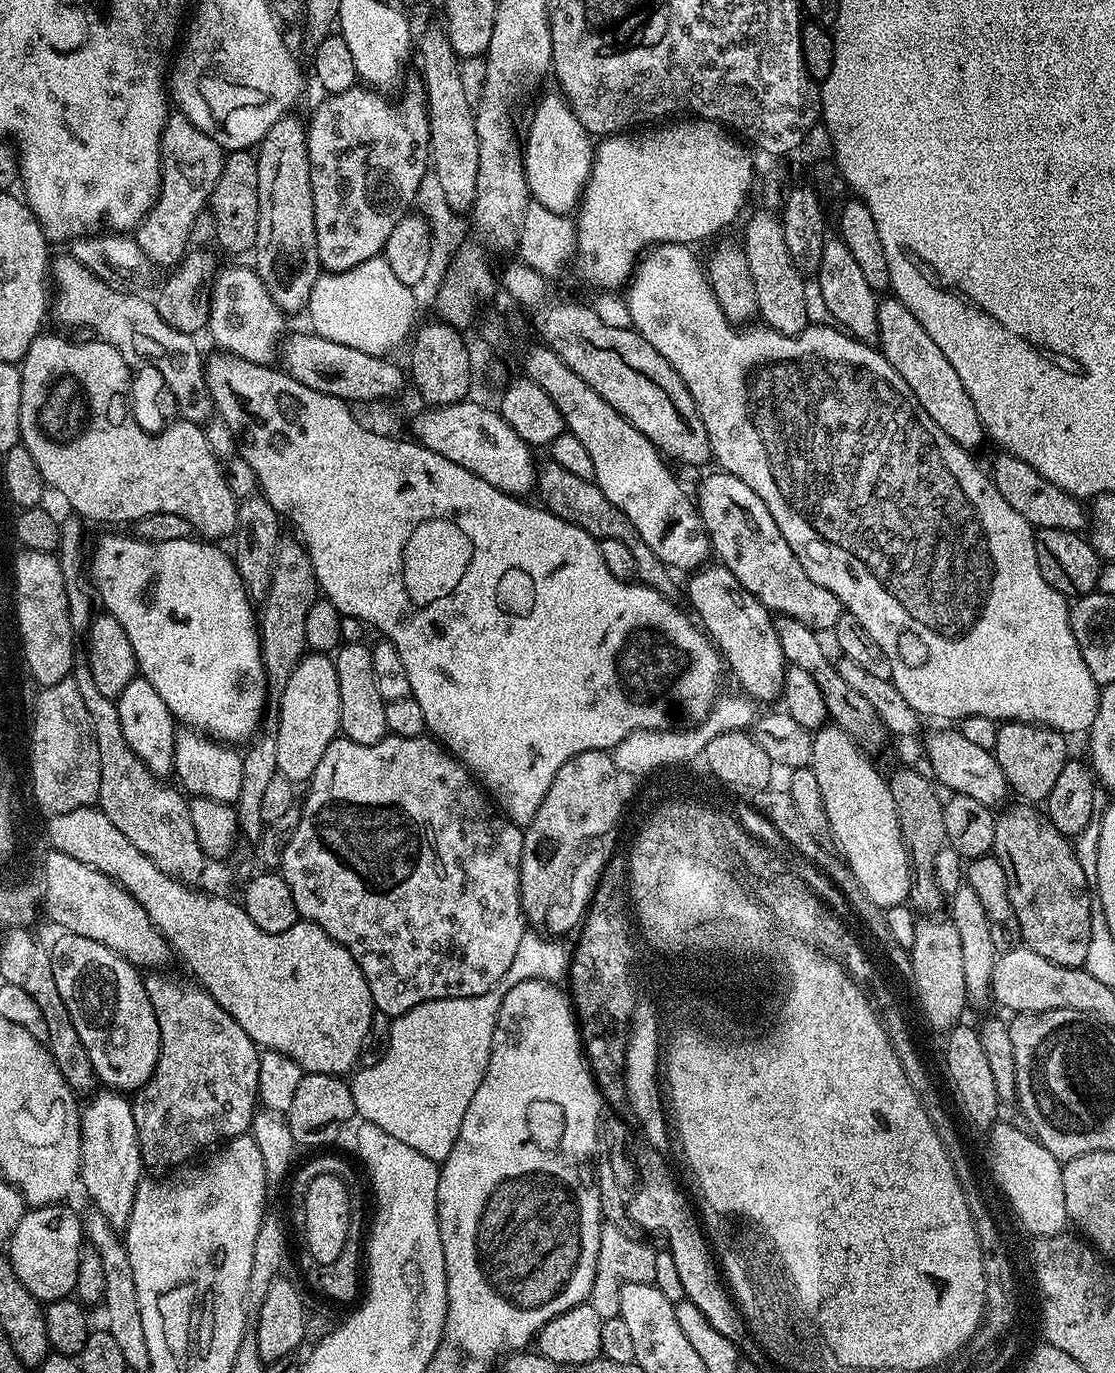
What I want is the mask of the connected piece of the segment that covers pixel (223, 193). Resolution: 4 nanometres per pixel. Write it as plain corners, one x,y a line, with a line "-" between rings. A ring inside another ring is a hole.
248,150
228,152
221,176
210,199
212,220
216,223
216,240
228,252
251,253
258,234
258,166
255,155

